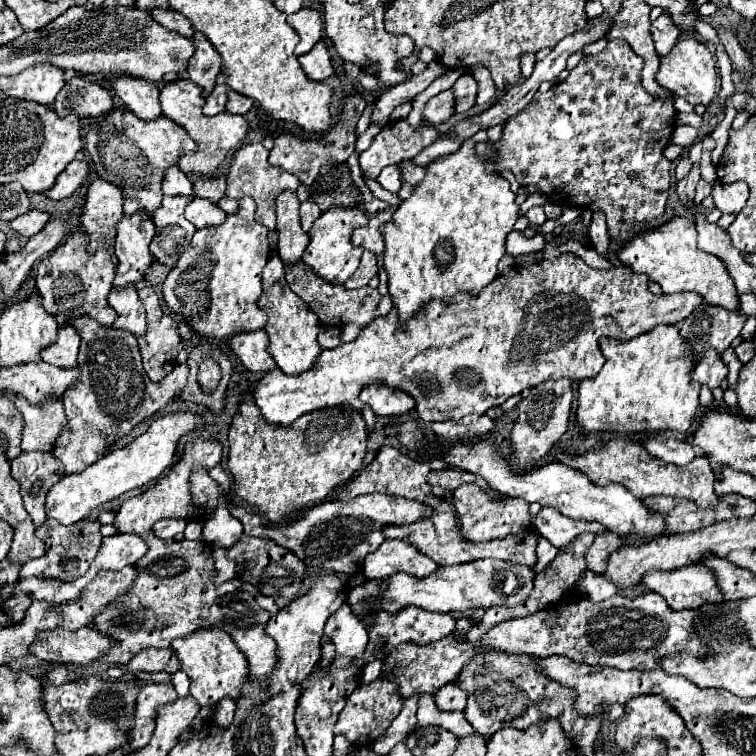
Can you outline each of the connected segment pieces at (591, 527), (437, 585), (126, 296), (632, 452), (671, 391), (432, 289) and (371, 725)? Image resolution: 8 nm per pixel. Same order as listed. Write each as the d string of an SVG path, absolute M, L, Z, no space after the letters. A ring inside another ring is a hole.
M544 506L538 512L538 516L532 520L532 526L560 550L564 550L572 542L572 538L582 532L600 534L606 530L598 522L582 522L582 520L566 518L564 514L558 514L558 510L554 510L552 506Z
M478 560L478 562L458 564L458 566L442 566L426 578L414 578L406 572L398 572L388 578L386 590L380 590L378 582L366 580L348 592L346 602L348 602L348 606L352 606L354 616L368 626L374 622L372 612L376 608L366 610L366 604L372 604L372 606L378 604L378 610L386 610L386 612L398 612L400 608L406 608L406 606L420 606L430 612L456 612L456 610L464 612L464 610L474 610L474 608L500 606L500 604L516 606L528 598L532 584L534 584L534 572L530 566L512 564L512 562L504 562L504 560ZM508 572L512 572L516 576L516 590L510 596L504 594L504 580L506 580ZM366 612L370 612L370 618L366 618Z
M136 286L112 288L110 294L108 294L108 304L118 314L118 318L114 322L114 328L128 330L136 338L146 334L146 314L144 314L144 306L138 298L138 288Z
M612 438L610 442L588 450L582 456L572 456L568 452L556 452L556 460L568 464L570 468L578 468L584 472L596 486L606 486L612 482L624 484L638 498L646 496L674 496L674 498L690 498L698 506L706 508L718 502L714 492L714 474L710 462L706 458L694 458L694 462L686 466L670 466L658 458L652 458L646 448L634 438Z
M662 324L626 342L618 342L614 338L602 336L600 350L606 358L602 370L594 378L582 380L578 388L576 420L586 432L600 432L600 430L612 430L612 432L678 430L678 432L686 432L690 428L692 418L696 416L696 410L700 406L698 402L700 386L692 382L692 370L696 366L694 352L690 350L690 344L684 342L684 338L680 336L680 328Z
M476 134L474 138L462 142L454 154L438 158L438 162L430 162L412 196L404 200L396 208L392 220L382 226L386 242L384 268L388 272L388 290L394 306L398 308L400 320L408 320L434 298L446 300L458 292L478 294L498 276L498 262L506 254L506 236L514 230L518 220L518 204L514 202L514 192L510 190L508 180L504 180L498 172L486 172L484 158L476 154L476 144L486 140L486 134Z
M378 678L370 684L364 684L360 688L356 688L354 694L350 694L350 698L334 726L334 734L346 736L348 742L352 742L352 744L368 746L386 732L386 728L398 716L398 710L402 710L402 702L404 702L404 698L398 694L398 686L394 686L394 682L390 682L390 680Z

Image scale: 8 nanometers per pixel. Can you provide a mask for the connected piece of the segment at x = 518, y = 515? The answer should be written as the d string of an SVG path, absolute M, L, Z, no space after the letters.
M462 484L454 492L454 506L458 510L462 534L472 542L488 542L494 538L506 538L508 534L519 534L530 528L530 504L520 498L492 498L486 490L476 484Z

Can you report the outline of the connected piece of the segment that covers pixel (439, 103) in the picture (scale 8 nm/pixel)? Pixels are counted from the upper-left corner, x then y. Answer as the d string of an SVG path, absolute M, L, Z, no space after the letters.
M452 90L440 92L424 108L424 120L432 126L446 122L452 114L454 114L454 94L452 94Z

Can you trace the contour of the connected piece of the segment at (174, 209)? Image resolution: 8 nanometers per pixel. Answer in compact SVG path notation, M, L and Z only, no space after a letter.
M164 196L160 208L152 214L156 236L152 238L150 252L160 264L176 266L178 258L190 244L196 228L184 218L184 208L194 196Z

